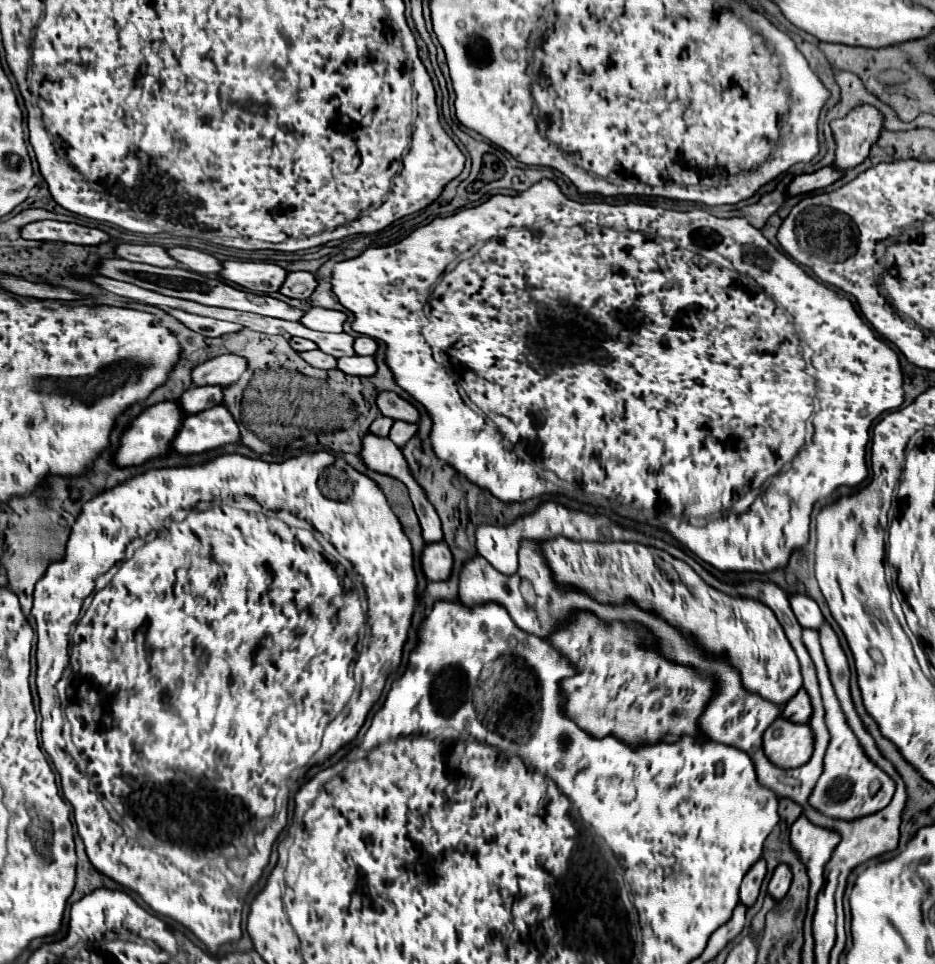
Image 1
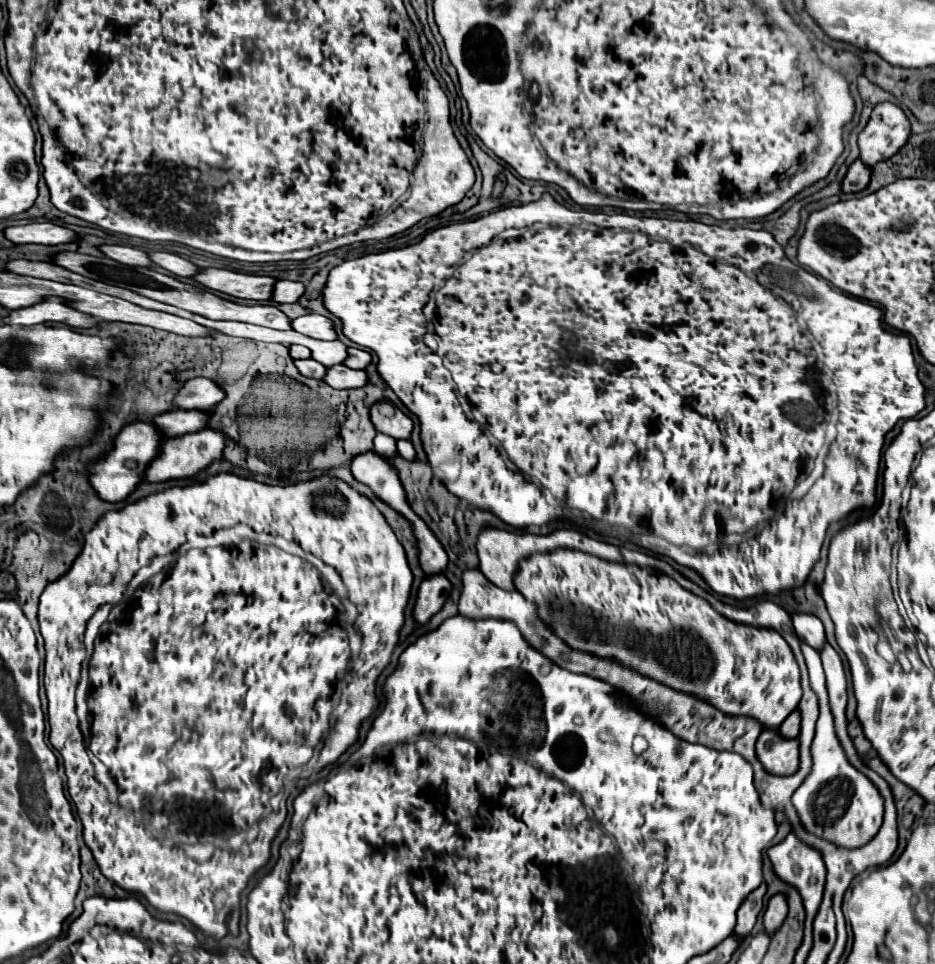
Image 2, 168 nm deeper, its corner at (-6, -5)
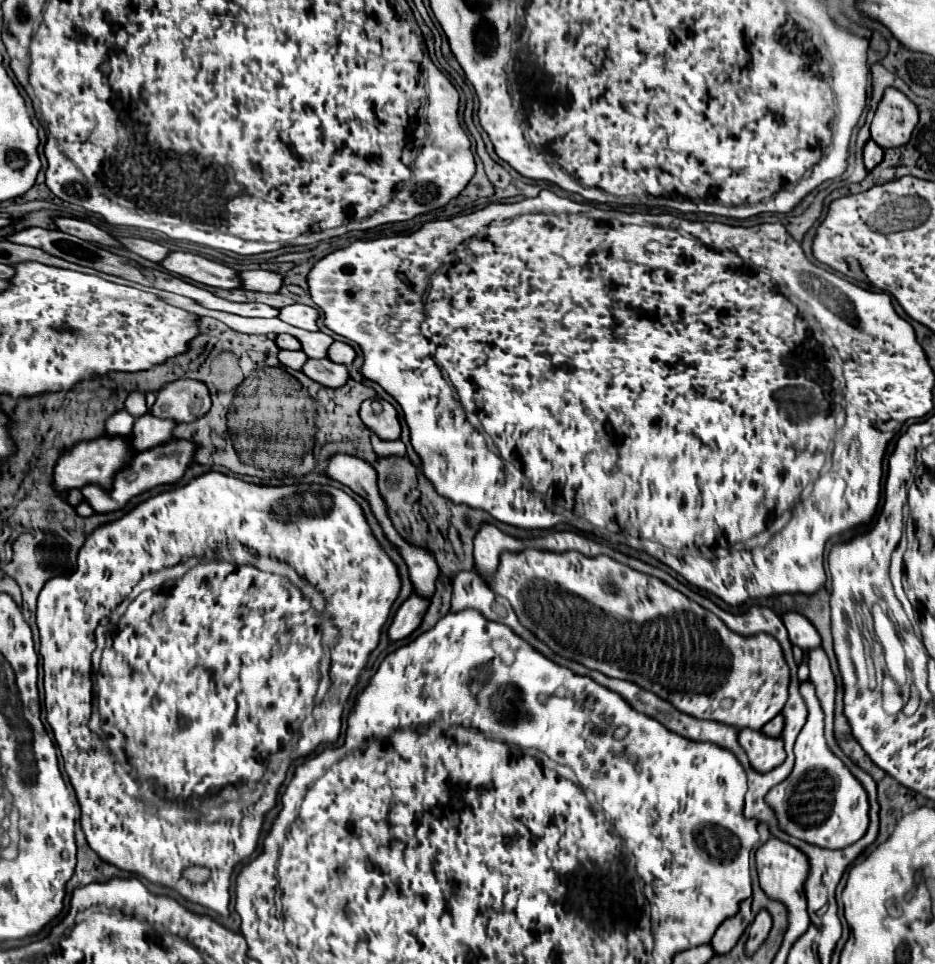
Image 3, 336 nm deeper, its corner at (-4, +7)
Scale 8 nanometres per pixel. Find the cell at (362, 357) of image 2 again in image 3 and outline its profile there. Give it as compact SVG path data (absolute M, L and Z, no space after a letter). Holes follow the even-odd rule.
M335 341L329 347L329 351L327 351L327 359L331 359L333 363L341 363L341 365L347 365L349 367L353 363L353 359L355 359L355 351L347 343Z

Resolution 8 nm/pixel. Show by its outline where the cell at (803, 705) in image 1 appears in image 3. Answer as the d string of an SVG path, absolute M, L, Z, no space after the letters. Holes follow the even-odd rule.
M777 715L777 719L773 719L773 721L769 721L769 723L765 725L763 735L779 737L779 735L781 735L781 731L783 731L783 717L781 717L781 715Z

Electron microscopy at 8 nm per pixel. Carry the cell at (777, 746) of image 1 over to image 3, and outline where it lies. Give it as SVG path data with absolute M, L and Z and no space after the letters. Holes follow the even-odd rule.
M739 731L737 741L749 757L749 765L757 773L767 773L785 761L783 741L763 735L761 731Z

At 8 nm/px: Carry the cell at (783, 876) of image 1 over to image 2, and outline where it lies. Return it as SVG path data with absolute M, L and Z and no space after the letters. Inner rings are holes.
M783 893L779 895L773 895L769 899L769 905L767 905L767 911L763 915L763 923L765 923L765 931L767 933L773 933L781 927L781 923L785 921L787 917L787 899Z

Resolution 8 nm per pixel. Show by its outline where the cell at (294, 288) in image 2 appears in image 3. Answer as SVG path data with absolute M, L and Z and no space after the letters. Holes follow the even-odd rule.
M241 271L241 289L257 293L277 293L283 285L283 277L271 271Z

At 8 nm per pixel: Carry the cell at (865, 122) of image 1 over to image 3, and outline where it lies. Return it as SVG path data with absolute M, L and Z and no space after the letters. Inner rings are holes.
M889 87L875 111L871 123L871 139L883 149L901 147L909 141L917 121L917 105L899 89Z

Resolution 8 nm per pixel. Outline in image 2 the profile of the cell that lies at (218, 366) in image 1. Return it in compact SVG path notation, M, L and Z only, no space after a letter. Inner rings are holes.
M195 377L179 389L175 397L175 407L211 411L221 399L223 399L223 387L219 387L219 383L207 377Z

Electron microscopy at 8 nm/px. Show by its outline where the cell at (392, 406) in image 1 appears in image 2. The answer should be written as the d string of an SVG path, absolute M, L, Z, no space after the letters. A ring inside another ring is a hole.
M379 403L371 407L371 421L379 433L391 435L395 439L409 439L413 431L413 421L407 413L403 413L401 409L395 409L395 413L387 417L379 411Z

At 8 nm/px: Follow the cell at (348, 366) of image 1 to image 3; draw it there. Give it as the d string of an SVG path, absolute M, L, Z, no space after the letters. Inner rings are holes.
M327 357L325 359L309 359L301 371L311 381L315 381L315 383L319 383L323 387L331 387L331 389L343 387L347 383L347 379L349 379L347 367L331 363Z

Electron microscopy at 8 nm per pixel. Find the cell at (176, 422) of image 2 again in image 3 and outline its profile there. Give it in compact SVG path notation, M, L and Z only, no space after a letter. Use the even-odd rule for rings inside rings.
M147 413L139 419L135 419L129 445L133 447L135 453L141 453L141 451L147 451L149 447L157 447L161 443L167 443L171 439L173 427L175 427L173 421L155 419L153 415Z

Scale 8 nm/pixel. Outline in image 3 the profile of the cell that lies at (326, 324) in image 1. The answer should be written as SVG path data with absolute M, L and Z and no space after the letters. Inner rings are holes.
M301 303L281 307L279 319L305 331L317 331L317 309L301 305Z

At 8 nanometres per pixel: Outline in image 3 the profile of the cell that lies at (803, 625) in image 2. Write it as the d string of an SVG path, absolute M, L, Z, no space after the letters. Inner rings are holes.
M787 613L783 615L783 623L787 627L789 633L789 641L797 647L801 647L803 651L811 651L813 647L821 645L821 637L815 631L815 627L799 613Z

